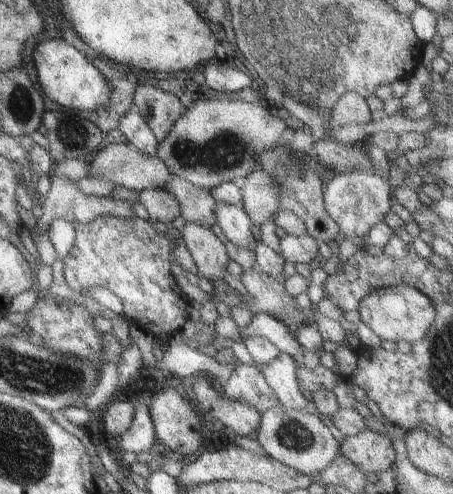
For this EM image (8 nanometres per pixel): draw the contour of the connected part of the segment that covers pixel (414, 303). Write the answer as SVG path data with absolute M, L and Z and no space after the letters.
M406 285L373 290L357 302L355 310L361 324L367 326L375 336L394 343L401 340L408 343L420 340L427 333L434 318L431 302Z

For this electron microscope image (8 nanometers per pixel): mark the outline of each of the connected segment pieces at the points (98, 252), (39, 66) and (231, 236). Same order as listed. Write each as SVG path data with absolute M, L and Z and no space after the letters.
M104 215L90 222L71 223L74 229L74 242L63 261L63 276L72 290L82 292L88 287L97 286L106 289L119 298L122 305L122 317L145 333L149 338L168 339L177 332L185 329L185 300L186 296L177 286L175 278L170 273L167 250L178 240L166 238L157 234L145 220L136 216L119 217Z
M45 40L34 47L33 60L41 90L49 100L65 110L94 112L108 108L111 90L101 72L73 46L61 40Z
M216 202L212 211L214 224L217 225L228 242L241 247L255 247L255 240L250 232L253 228L245 212L239 205Z

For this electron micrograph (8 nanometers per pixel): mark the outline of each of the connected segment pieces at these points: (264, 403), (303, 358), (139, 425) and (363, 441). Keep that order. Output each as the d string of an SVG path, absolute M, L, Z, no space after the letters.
M238 362L222 387L226 397L241 400L261 412L277 404L257 366Z
M255 313L251 321L243 327L237 327L237 342L243 343L248 337L260 337L293 358L297 365L315 367L319 364L319 353L305 351L280 321L269 314Z
M148 406L137 409L130 426L115 437L119 452L139 453L147 451L155 442L154 429L148 416Z
M366 428L339 443L339 453L368 477L380 476L392 468L395 454L388 439Z

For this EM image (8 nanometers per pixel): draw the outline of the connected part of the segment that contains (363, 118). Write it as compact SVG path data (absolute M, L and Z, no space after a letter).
M346 91L337 97L333 104L330 110L329 124L347 125L354 123L363 125L369 121L369 114L366 100L355 92Z

